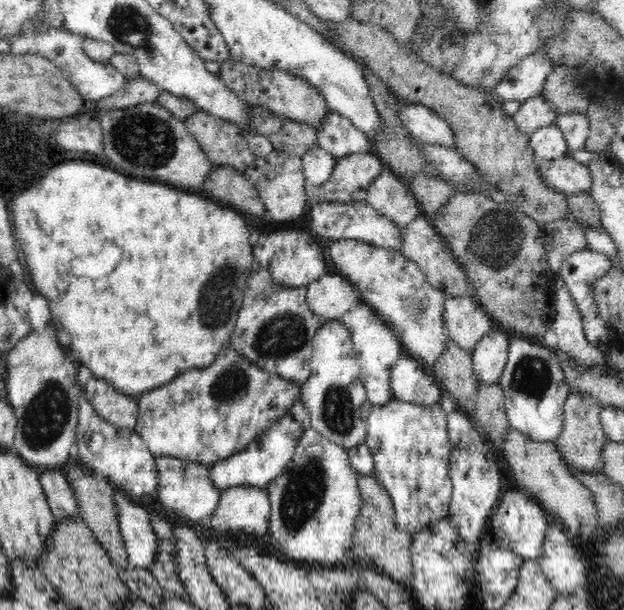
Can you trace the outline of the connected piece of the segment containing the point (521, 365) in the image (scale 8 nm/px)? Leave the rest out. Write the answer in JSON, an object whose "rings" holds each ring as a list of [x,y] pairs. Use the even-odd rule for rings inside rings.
{"rings":[[[526,336],[509,339],[508,359],[499,377],[499,386],[504,392],[505,412],[512,428],[526,434],[532,441],[554,442],[563,426],[563,407],[571,390],[564,381],[564,372],[558,360],[547,350],[527,340]]]}

